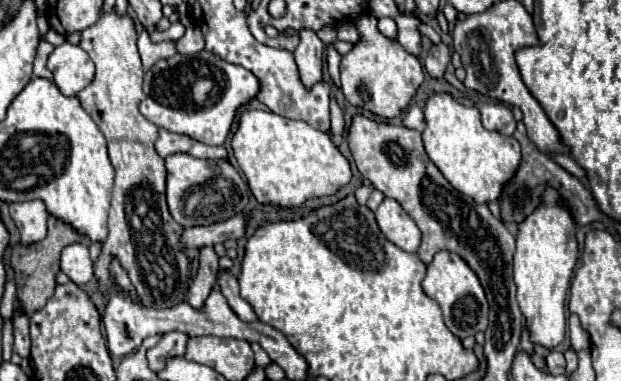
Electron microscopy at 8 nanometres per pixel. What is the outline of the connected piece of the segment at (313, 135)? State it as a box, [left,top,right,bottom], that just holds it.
[231,108,351,206]

